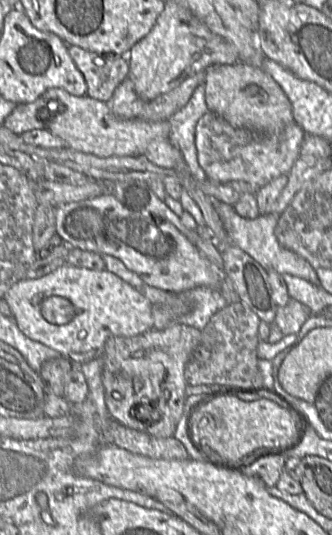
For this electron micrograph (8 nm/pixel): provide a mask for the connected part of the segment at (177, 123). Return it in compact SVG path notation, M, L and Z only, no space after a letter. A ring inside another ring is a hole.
M200 84L194 90L188 103L174 113L169 119L169 141L182 153L183 159L197 181L207 179L198 163L195 146L195 128L198 120L208 112L205 101L205 87Z

